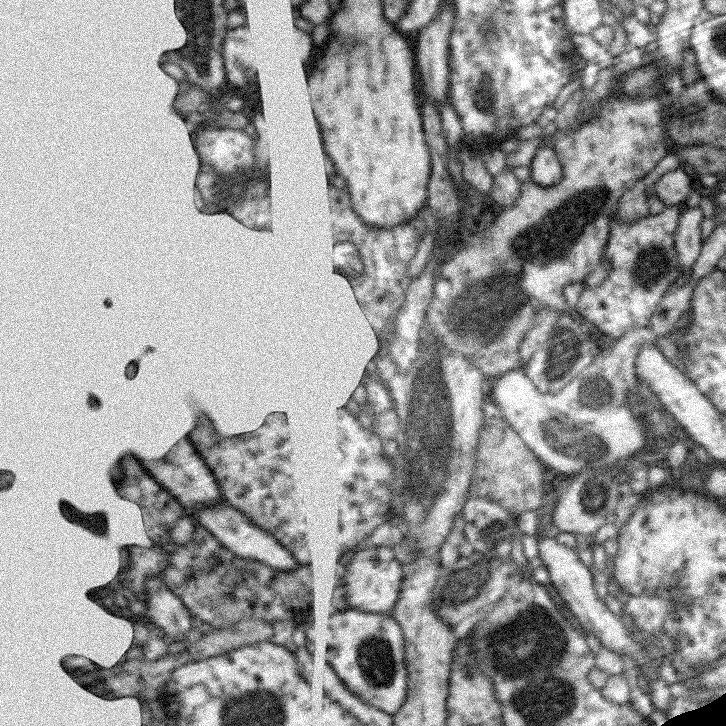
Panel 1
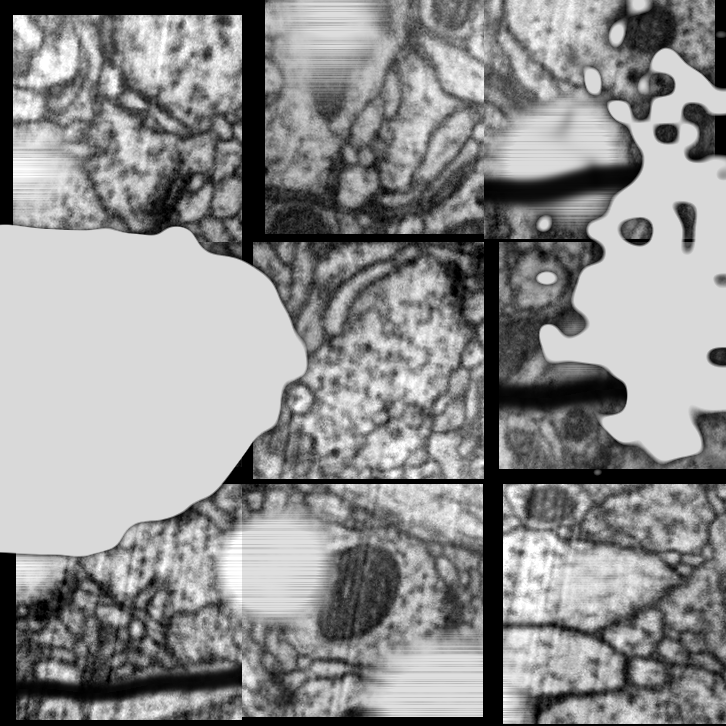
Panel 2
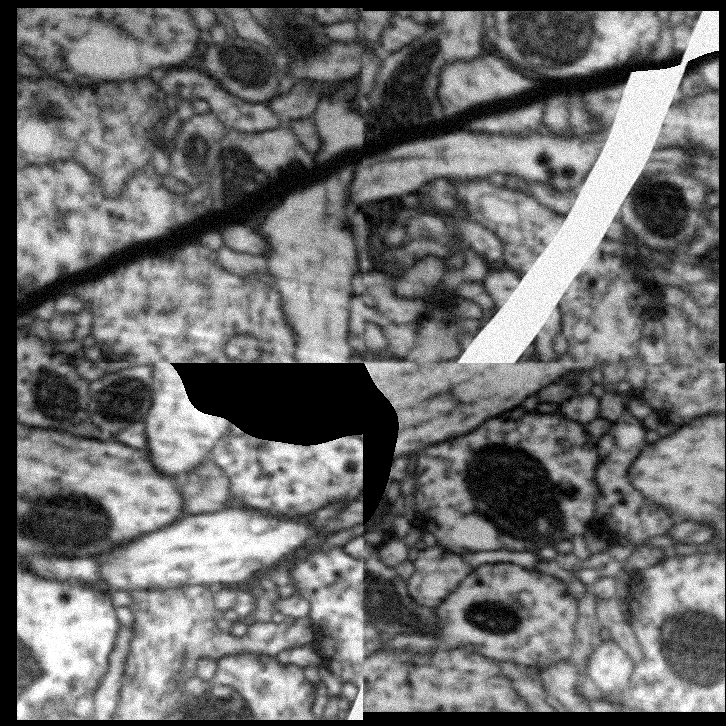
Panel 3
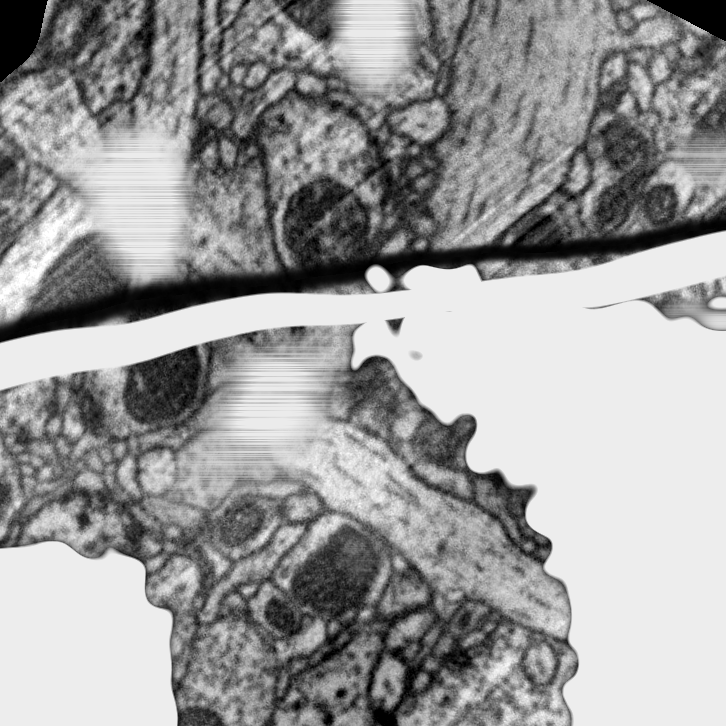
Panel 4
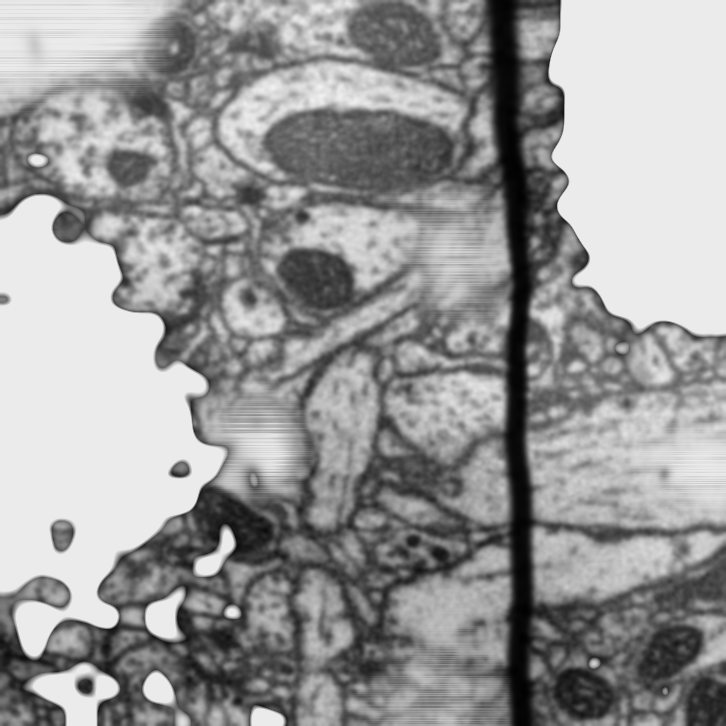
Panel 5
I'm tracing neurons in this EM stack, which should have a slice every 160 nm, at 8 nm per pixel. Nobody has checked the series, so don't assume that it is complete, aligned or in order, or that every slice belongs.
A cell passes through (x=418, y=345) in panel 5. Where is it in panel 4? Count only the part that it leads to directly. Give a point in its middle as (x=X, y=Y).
(x=276, y=335)

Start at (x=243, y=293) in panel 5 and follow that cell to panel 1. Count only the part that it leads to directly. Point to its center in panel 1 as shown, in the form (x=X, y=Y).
(x=371, y=582)

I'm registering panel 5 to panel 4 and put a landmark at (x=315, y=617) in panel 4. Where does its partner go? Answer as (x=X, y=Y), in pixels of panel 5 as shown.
(x=193, y=530)

